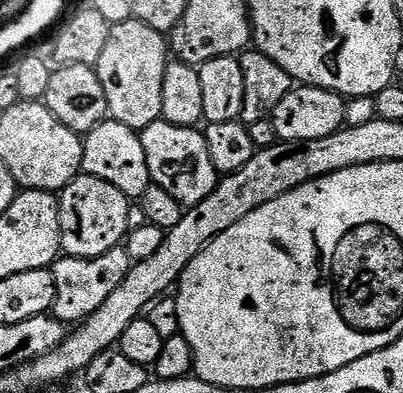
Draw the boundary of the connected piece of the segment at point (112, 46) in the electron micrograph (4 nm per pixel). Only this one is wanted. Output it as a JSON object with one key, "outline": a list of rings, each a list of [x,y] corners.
{"outline":[[[133,17],[128,22],[114,23],[109,32],[109,40],[105,40],[101,60],[97,60],[93,68],[101,80],[101,88],[105,88],[108,115],[136,132],[160,121],[163,117],[161,87],[165,84],[168,61],[169,42],[164,34]]]}

